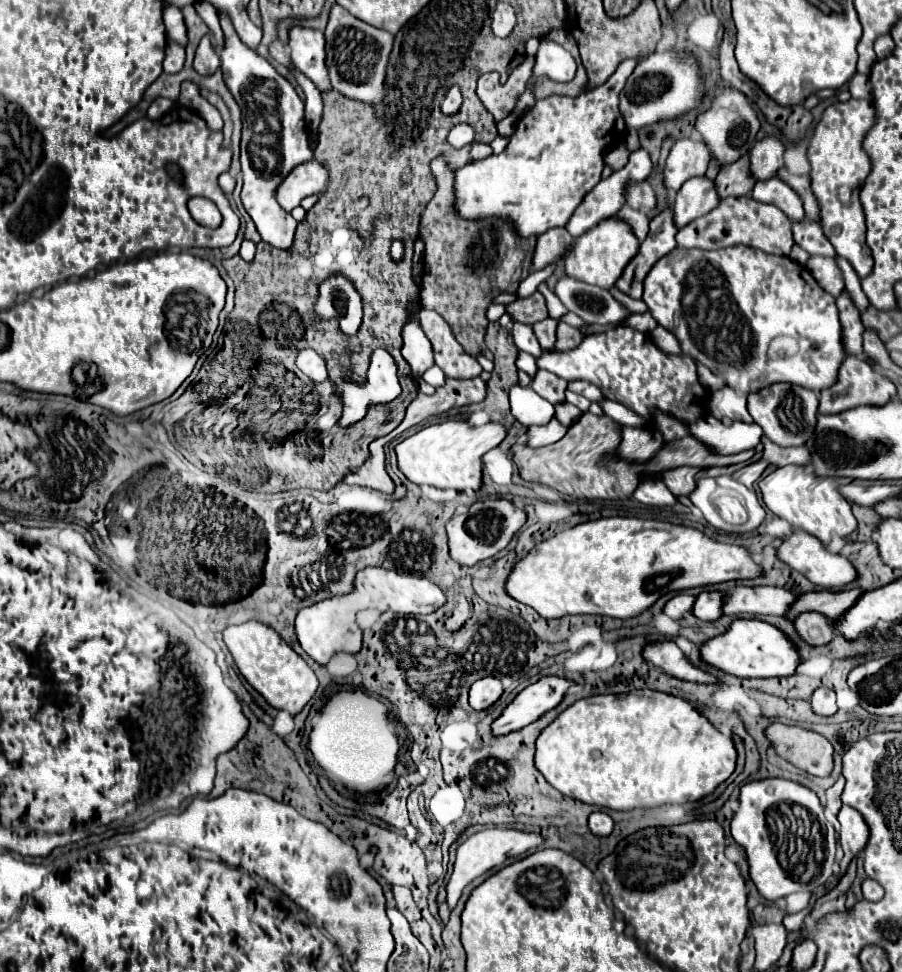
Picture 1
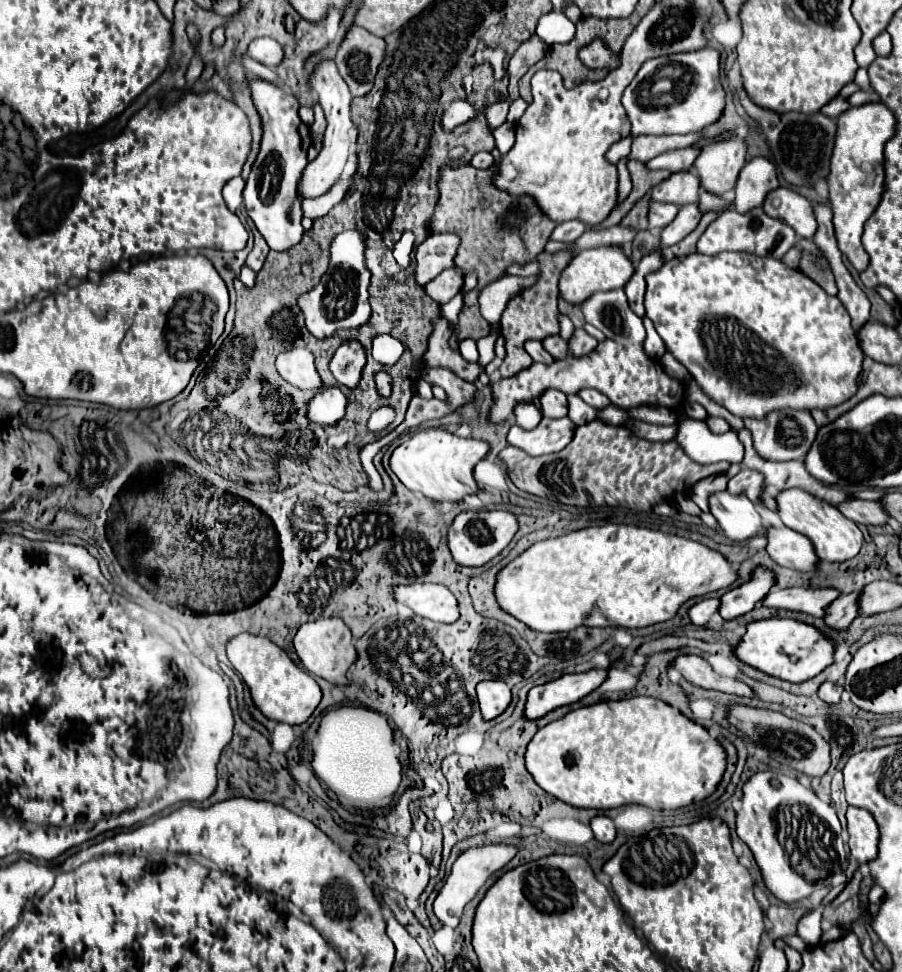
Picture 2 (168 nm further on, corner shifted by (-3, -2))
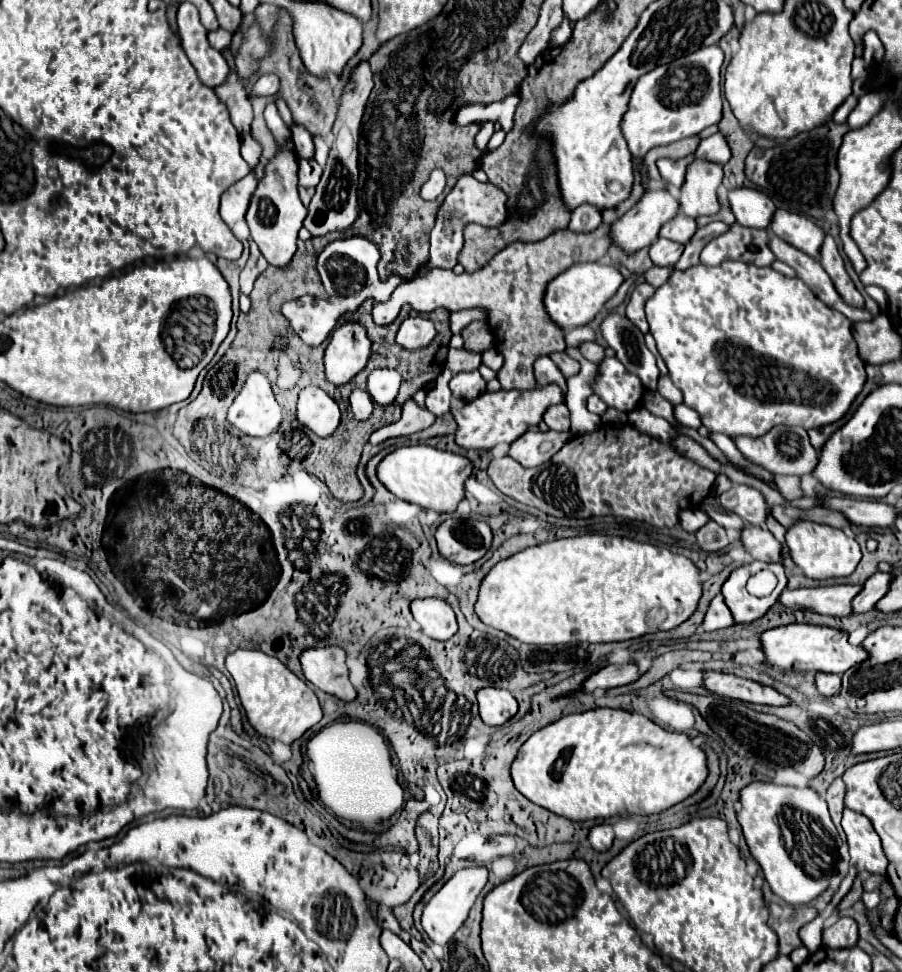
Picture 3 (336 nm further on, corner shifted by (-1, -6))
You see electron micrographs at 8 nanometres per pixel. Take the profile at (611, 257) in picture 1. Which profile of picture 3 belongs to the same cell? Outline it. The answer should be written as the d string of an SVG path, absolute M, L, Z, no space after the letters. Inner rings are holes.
M599 262L575 264L547 284L547 290L543 296L545 312L549 320L553 320L553 324L557 324L561 330L585 326L599 314L603 304L617 292L621 282L623 282L621 272L609 264L599 264Z

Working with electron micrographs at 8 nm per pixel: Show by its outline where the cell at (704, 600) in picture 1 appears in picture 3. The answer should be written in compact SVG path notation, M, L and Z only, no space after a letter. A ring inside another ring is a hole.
M751 562L745 568L737 568L729 574L729 578L725 580L721 594L725 596L725 604L729 606L735 622L753 622L757 618L761 618L779 598L779 592L787 586L787 576L781 564L765 564L765 562ZM759 570L771 570L777 576L777 588L773 590L773 594L765 596L765 598L757 598L751 596L745 588L747 580L751 574L757 574Z

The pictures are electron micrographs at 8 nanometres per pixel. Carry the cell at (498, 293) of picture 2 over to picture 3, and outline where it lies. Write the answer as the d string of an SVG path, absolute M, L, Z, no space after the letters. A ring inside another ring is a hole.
M461 310L461 312L455 312L455 314L451 314L451 332L459 334L469 322L473 322L473 320L485 320L483 316L485 314L481 314L479 310Z

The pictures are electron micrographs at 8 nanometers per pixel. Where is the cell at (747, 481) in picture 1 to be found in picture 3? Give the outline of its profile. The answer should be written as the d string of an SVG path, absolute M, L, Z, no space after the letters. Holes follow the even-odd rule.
M733 484L731 490L719 496L719 504L753 526L765 526L765 520L769 516L769 508L765 504L763 494L747 484Z

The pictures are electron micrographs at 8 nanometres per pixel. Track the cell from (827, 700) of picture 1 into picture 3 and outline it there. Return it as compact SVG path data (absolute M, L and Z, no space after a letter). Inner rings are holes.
M817 672L817 674L815 674L815 684L817 684L817 694L823 696L823 698L829 698L829 696L833 696L835 692L839 692L839 688L841 688L841 678L839 678L837 674L825 676L823 672Z

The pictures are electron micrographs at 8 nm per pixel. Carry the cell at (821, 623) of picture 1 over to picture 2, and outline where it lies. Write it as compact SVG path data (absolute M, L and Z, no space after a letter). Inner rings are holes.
M855 592L855 594L845 594L845 596L839 596L837 600L833 600L827 606L827 612L823 616L825 626L835 628L835 630L847 630L847 626L857 616L857 598L859 598L859 594Z

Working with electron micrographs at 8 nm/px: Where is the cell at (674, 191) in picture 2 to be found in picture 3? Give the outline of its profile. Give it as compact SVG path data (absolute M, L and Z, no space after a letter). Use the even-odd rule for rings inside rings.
M665 188L643 194L637 206L611 224L611 244L619 246L625 254L635 254L637 250L651 246L659 236L661 224L677 216L677 206L679 202Z

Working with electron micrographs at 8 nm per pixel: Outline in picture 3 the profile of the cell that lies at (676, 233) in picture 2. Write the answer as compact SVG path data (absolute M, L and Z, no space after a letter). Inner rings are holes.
M657 238L655 244L649 248L649 258L655 266L673 266L683 252L683 246L671 242L667 238Z

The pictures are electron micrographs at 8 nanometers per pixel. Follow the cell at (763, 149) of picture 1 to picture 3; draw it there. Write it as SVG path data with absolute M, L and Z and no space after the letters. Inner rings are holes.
M755 188L731 190L729 204L735 214L735 222L745 228L769 228L773 212L777 210L771 198Z

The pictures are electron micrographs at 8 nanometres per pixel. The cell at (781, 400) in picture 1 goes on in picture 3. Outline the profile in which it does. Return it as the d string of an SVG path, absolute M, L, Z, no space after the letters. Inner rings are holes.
M777 426L771 428L765 436L761 438L749 438L749 436L739 436L739 442L735 440L739 452L753 464L763 466L771 474L785 474L785 476L805 476L811 474L813 468L817 466L817 450L811 446L807 430L797 428L797 426Z

